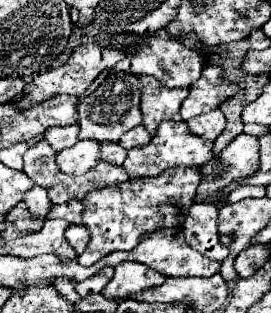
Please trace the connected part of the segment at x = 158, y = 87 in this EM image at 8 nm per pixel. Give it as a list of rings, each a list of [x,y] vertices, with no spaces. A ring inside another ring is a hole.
[[[139,76],[141,86],[141,112],[143,112],[143,126],[155,134],[159,122],[163,120],[181,120],[179,108],[181,100],[187,98],[187,88],[165,88],[151,76]]]

